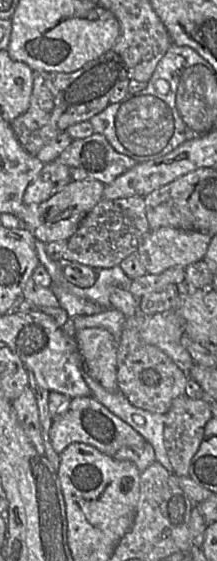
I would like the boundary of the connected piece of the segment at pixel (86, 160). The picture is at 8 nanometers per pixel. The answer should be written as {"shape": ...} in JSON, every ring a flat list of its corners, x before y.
{"shape":[[99,133,73,140,57,162,68,168,72,181,98,180,104,185,133,168,138,162,118,153]]}

